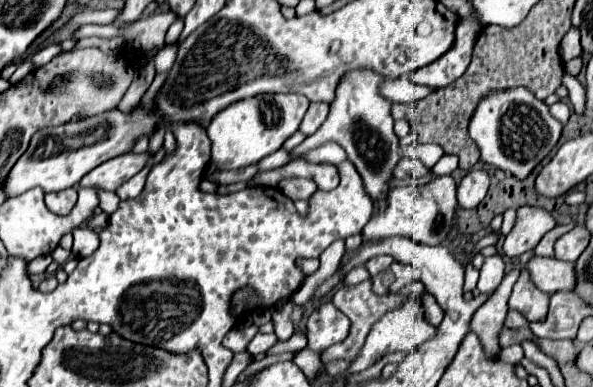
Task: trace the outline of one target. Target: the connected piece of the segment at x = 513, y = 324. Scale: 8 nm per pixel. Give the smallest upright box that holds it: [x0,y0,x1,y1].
[505,311,529,329]

